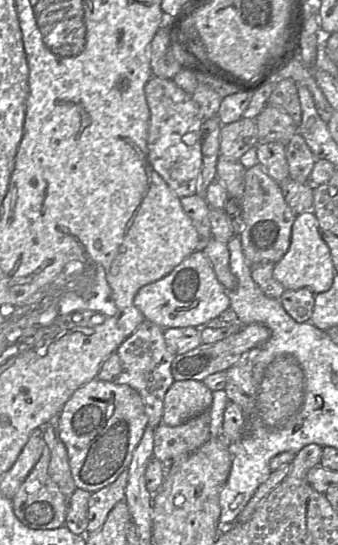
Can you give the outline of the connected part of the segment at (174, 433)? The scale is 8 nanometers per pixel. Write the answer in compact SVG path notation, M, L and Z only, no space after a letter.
M209 411L178 426L160 424L154 431L154 457L167 469L174 462L184 462L210 440Z

